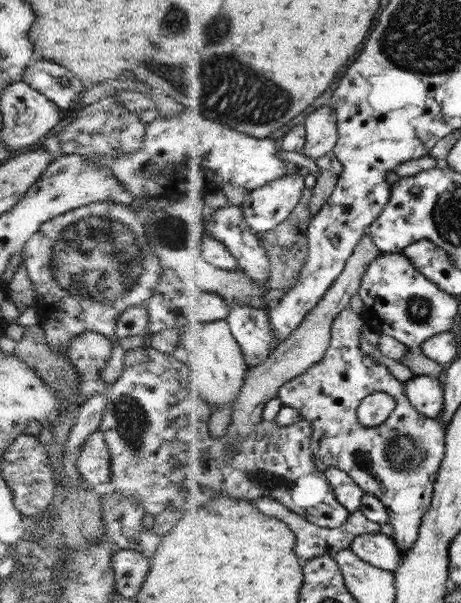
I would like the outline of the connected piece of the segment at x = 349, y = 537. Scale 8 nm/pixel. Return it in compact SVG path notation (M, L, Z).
M260 497L253 501L257 507L260 507L260 510L272 515L273 517L278 517L279 519L285 520L296 532L297 537L299 538L299 545L297 545L297 556L303 562L315 559L321 556L335 556L341 554L347 550L351 550L353 542L361 535L367 533L383 533L383 527L380 523L373 521L368 518L368 515L363 511L359 510L352 512L352 517L349 518L349 521L343 526L338 528L326 528L321 527L311 521L305 519L301 514L295 513L290 507L287 507L281 501L273 499Z

